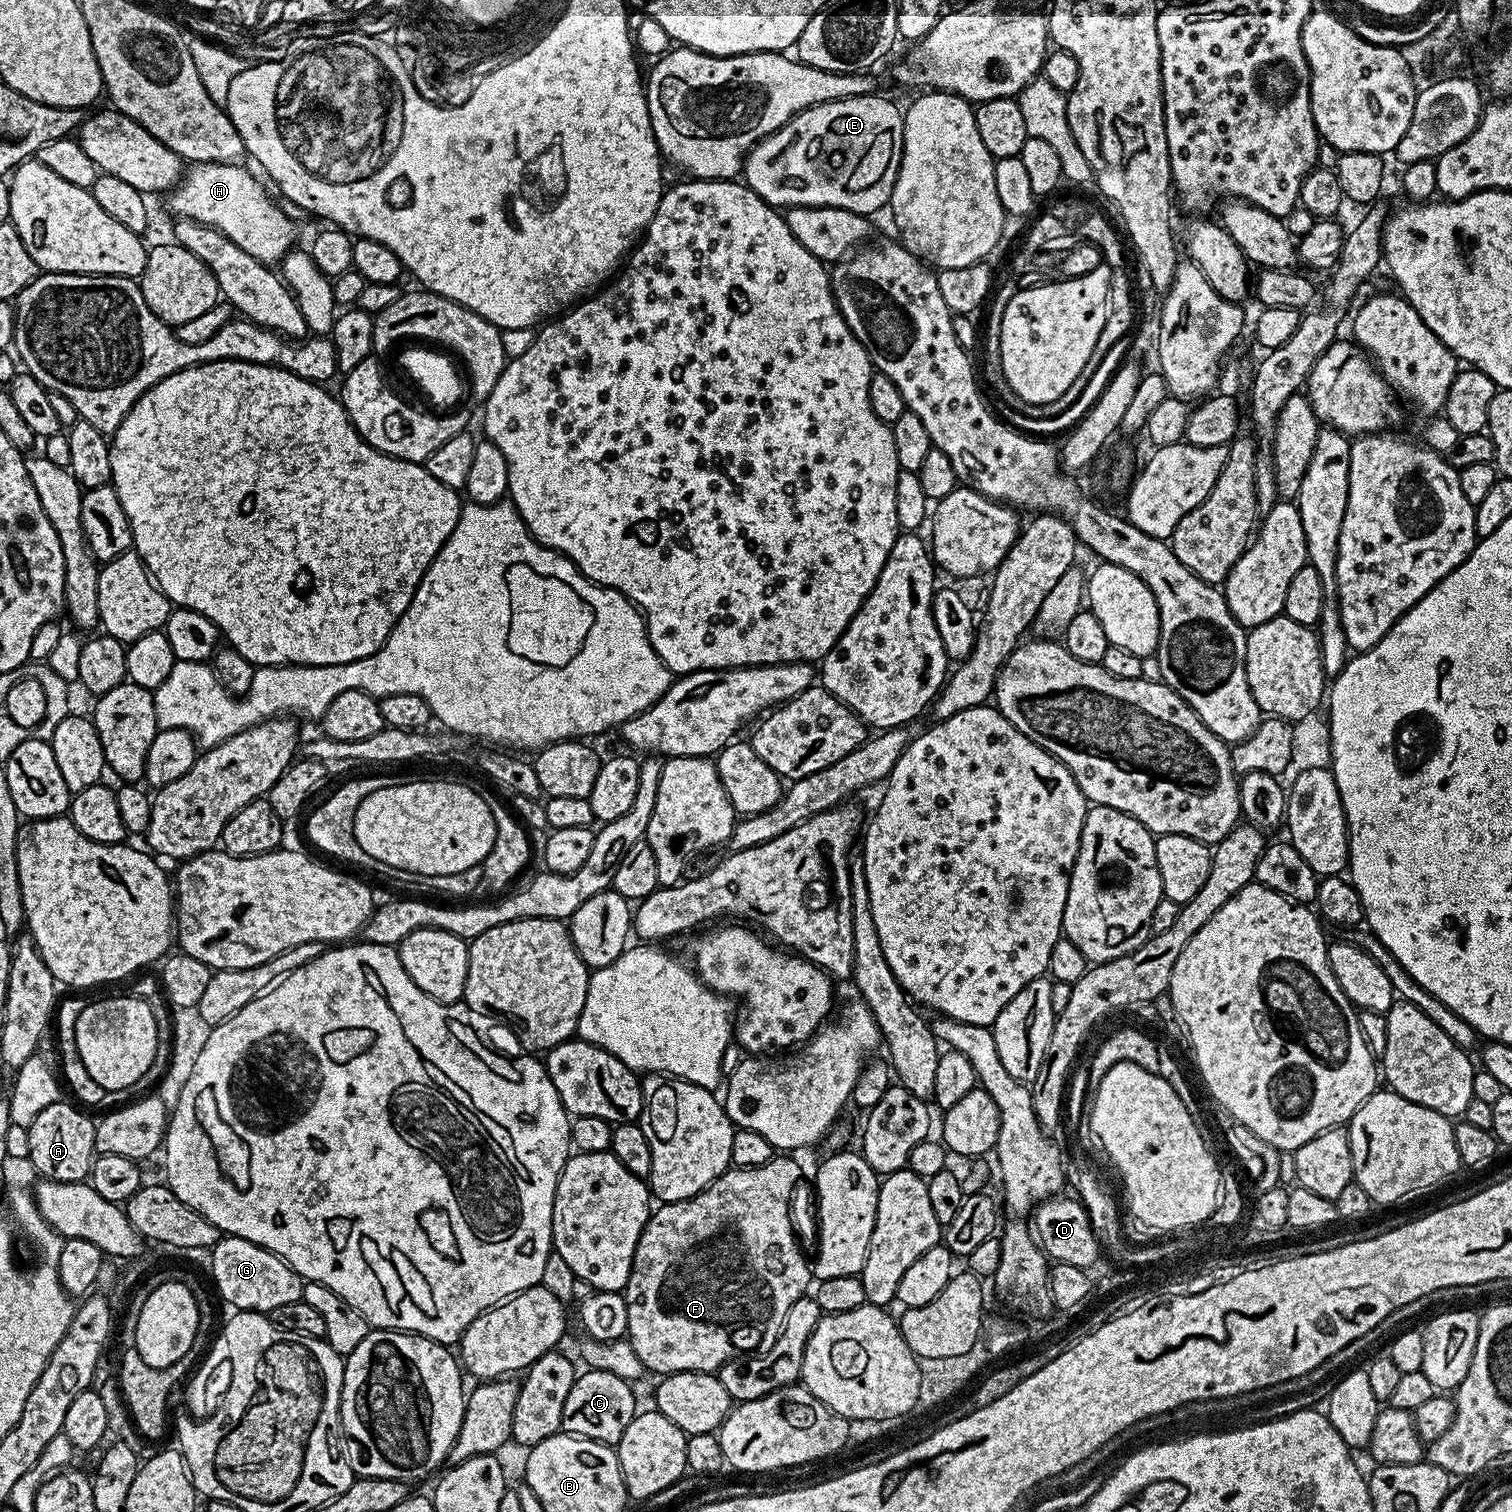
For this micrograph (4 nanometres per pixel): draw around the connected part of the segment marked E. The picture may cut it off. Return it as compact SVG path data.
M880 95L855 96L854 98L846 98L838 102L826 102L813 108L807 108L805 112L798 113L790 122L786 122L786 126L782 126L777 132L770 134L764 140L758 141L753 148L748 150L742 169L743 183L752 188L754 194L758 194L766 203L777 210L787 210L789 208L797 208L798 206L841 208L842 210L857 212L860 216L871 217L873 215L872 212L878 211L883 204L885 207L891 201L894 182L900 169L900 156L904 153L904 118L901 109L896 109L886 97Z

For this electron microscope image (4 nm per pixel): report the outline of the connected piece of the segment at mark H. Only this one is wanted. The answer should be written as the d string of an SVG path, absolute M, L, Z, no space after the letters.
M237 163L230 164L196 164L187 171L179 186L171 193L170 206L175 215L187 220L198 221L200 224L210 225L226 234L242 250L251 257L258 258L264 264L272 266L274 262L283 261L284 257L293 249L295 221L285 214L283 207L274 204L261 184L244 168Z

